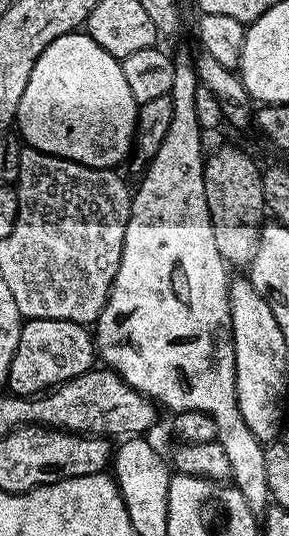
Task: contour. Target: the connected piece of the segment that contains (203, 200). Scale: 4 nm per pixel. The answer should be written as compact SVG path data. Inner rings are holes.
M174 61L173 71L175 80L171 80L171 92L168 99L173 103L171 112L171 124L167 128L167 136L163 136L163 144L159 144L159 152L144 167L145 179L138 184L137 190L132 191L131 201L129 204L129 219L127 220L127 232L123 236L123 256L119 260L119 272L115 272L115 280L111 284L111 292L103 312L97 317L95 323L95 354L98 359L101 358L108 369L114 370L132 390L137 390L147 398L152 398L158 407L166 406L169 412L182 410L194 410L195 412L207 412L211 420L215 420L217 429L217 440L227 452L227 461L231 463L231 472L229 478L231 484L239 492L243 492L243 500L247 500L247 508L256 516L264 515L271 499L269 489L267 488L267 475L263 456L265 455L265 446L252 435L251 428L243 421L243 414L239 412L239 400L235 392L235 344L233 343L233 329L231 328L231 304L229 303L229 284L231 281L230 271L227 269L227 263L219 256L219 248L215 248L215 228L211 224L211 216L207 208L207 188L205 187L205 160L207 149L201 143L203 131L199 124L199 118L195 116L195 96L199 89L197 81L197 71L194 63Z

